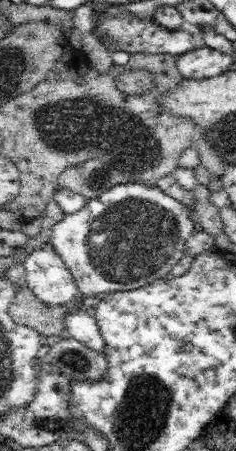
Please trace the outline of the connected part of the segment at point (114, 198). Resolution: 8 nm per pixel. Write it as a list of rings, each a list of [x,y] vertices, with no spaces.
[[[128,182],[112,186],[98,198],[92,198],[74,214],[65,215],[53,224],[49,243],[70,269],[78,294],[90,297],[140,288],[155,280],[167,278],[172,267],[185,255],[186,241],[198,225],[192,208],[168,196],[157,185]]]

